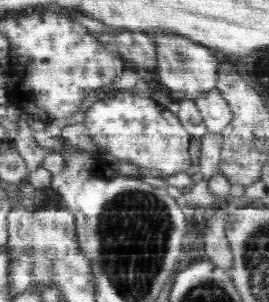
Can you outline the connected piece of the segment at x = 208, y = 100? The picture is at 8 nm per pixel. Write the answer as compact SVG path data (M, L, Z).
M216 88L199 96L194 102L200 110L208 132L221 133L231 122L232 112L223 95Z

